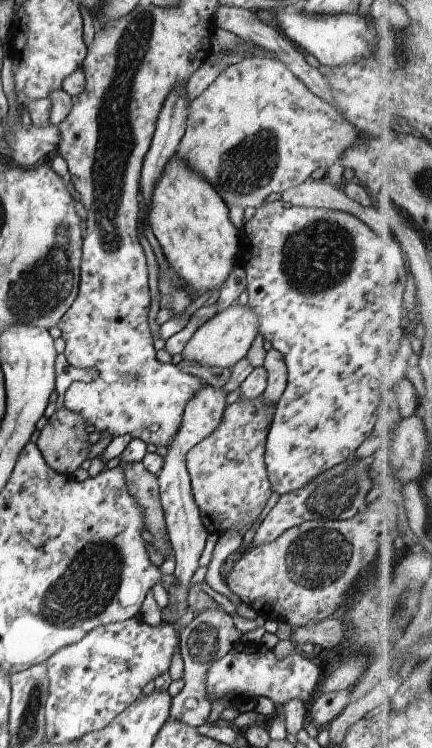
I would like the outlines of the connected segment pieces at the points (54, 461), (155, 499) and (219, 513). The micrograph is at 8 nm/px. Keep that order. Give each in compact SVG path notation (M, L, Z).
M68 408L56 410L54 415L47 419L46 426L38 432L36 444L42 454L42 458L52 470L59 474L72 476L81 468L84 461L88 460L88 454L92 447L89 441L89 434L86 432L86 422L78 412L72 412Z
M142 462L127 463L124 468L125 482L130 496L142 510L146 530L154 536L154 550L162 554L164 561L173 554L165 524L159 492L159 479L148 471Z
M263 395L255 399L239 399L225 408L219 427L188 452L186 469L191 481L193 498L209 533L220 536L227 530L239 530L245 534L262 514L272 493L265 467L265 444L274 413L275 406L267 403Z

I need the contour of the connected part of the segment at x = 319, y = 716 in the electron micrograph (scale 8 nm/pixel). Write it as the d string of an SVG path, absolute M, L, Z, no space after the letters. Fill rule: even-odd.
M351 688L318 694L312 703L309 718L320 726L332 722L349 704Z

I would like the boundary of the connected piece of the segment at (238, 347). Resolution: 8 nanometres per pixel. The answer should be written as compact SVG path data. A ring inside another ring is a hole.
M234 304L209 318L186 342L182 350L183 360L198 362L201 366L222 366L229 368L247 356L252 341L259 333L258 315L249 305Z

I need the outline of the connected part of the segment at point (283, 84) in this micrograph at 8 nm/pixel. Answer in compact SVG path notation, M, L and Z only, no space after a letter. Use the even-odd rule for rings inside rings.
M250 56L226 67L187 108L187 124L175 153L198 171L220 194L227 206L258 208L271 193L302 184L317 168L327 170L340 161L341 152L359 141L361 134L329 102L316 96L278 59Z

